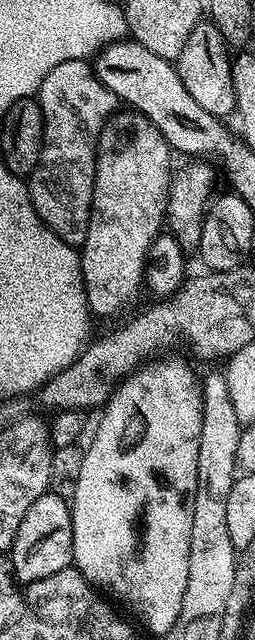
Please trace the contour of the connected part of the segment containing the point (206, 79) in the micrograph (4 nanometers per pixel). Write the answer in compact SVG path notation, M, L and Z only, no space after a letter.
M201 19L188 35L174 62L178 75L190 91L190 96L202 106L202 111L210 111L210 115L221 119L233 116L236 108L234 83L232 82L232 62L229 46L225 45L218 27L212 25L211 20Z

